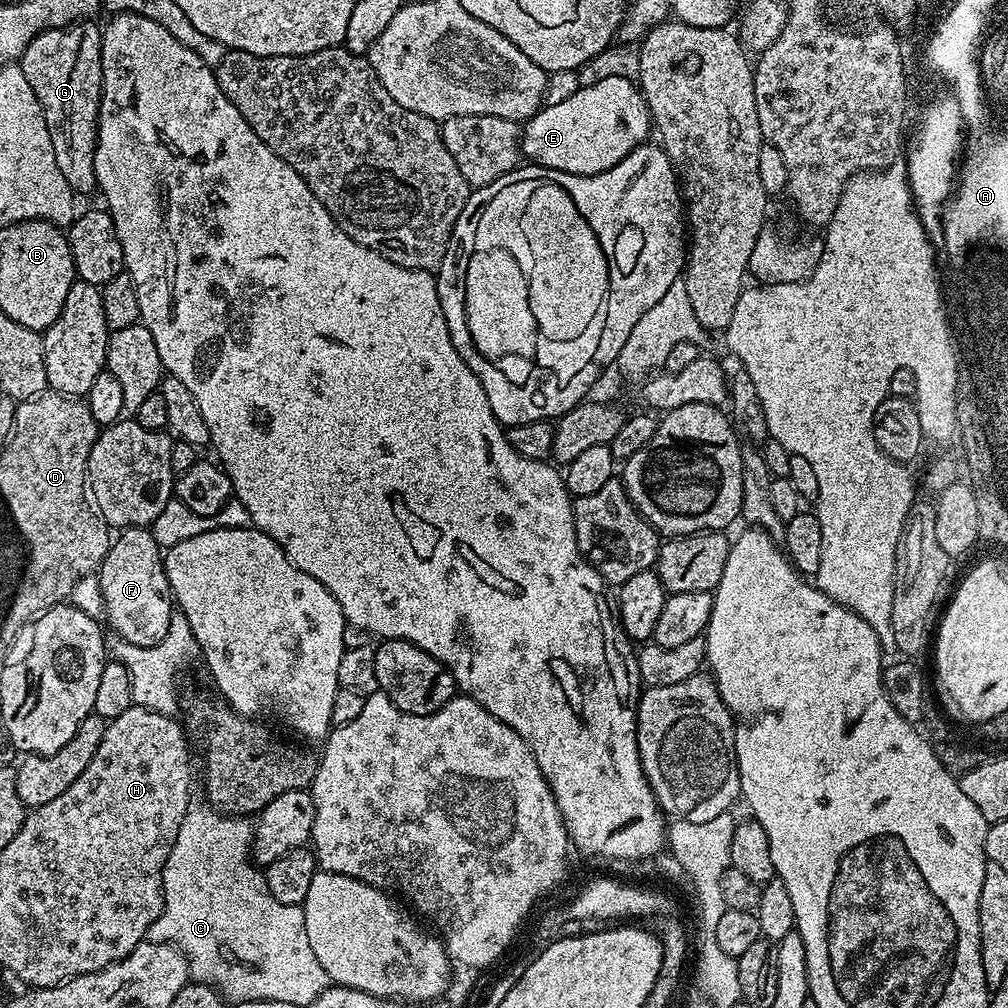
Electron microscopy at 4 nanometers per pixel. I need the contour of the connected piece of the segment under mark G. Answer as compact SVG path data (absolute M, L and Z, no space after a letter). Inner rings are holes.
M92 20L68 24L65 28L48 28L26 46L18 61L22 74L26 74L26 82L34 86L34 94L42 106L58 170L62 170L62 178L66 178L76 194L97 187L94 150L102 94L101 35L101 25Z

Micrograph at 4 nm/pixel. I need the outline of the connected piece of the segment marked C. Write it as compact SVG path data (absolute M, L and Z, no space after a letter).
M207 802L189 803L162 874L162 914L148 927L147 939L175 944L188 960L191 979L210 985L233 1005L269 1000L307 1006L330 987L330 981L310 947L303 907L285 906L268 893L264 873L251 857L253 831L247 819L226 816Z

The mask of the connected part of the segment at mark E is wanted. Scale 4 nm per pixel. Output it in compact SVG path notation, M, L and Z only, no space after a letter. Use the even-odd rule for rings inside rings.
M610 76L601 80L585 83L577 92L570 94L566 102L558 102L558 106L544 104L523 125L520 134L521 153L531 163L540 164L550 170L562 170L566 174L593 176L610 170L610 166L618 166L626 154L630 154L638 145L649 139L650 117L648 103L639 87L626 77Z

